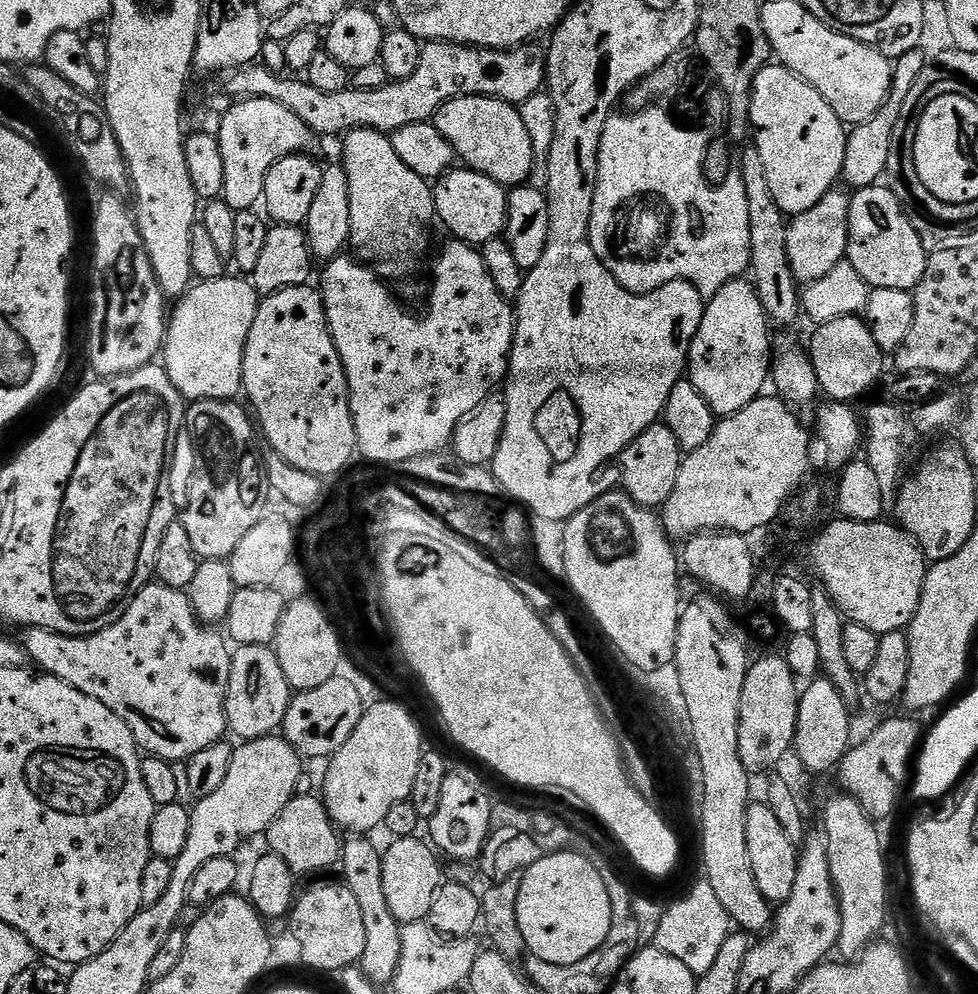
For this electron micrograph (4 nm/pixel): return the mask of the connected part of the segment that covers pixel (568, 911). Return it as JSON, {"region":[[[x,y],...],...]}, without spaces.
{"region":[[[558,852],[552,855],[541,855],[538,862],[534,862],[534,866],[530,866],[523,872],[521,878],[521,889],[518,892],[517,902],[517,920],[519,929],[522,930],[522,938],[524,939],[525,949],[531,955],[542,958],[543,962],[554,962],[557,966],[570,966],[576,964],[584,958],[590,958],[594,954],[594,950],[598,950],[602,946],[602,942],[606,940],[606,934],[610,932],[610,894],[606,894],[606,882],[602,882],[602,874],[591,864],[591,862],[578,852]]]}

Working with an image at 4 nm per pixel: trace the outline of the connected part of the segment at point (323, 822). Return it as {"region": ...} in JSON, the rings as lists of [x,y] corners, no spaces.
{"region":[[[316,794],[293,796],[286,810],[282,810],[282,814],[278,814],[278,818],[274,818],[274,822],[269,826],[266,833],[267,840],[267,851],[282,858],[286,866],[290,866],[290,870],[297,874],[320,872],[323,868],[330,867],[335,860],[337,863],[342,856],[341,833],[333,824],[323,799]]]}

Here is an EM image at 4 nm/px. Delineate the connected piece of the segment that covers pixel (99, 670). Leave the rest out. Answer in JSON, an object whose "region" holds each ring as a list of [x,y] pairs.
{"region":[[[150,582],[136,595],[134,602],[130,602],[126,614],[122,614],[114,626],[98,630],[98,634],[63,636],[45,628],[29,628],[23,633],[22,643],[29,661],[39,671],[74,686],[74,690],[82,690],[82,694],[90,694],[90,698],[98,698],[102,706],[110,706],[110,710],[130,726],[137,745],[145,753],[184,762],[198,754],[198,750],[206,750],[206,746],[225,739],[228,732],[226,694],[233,649],[216,631],[197,616],[187,591]]]}

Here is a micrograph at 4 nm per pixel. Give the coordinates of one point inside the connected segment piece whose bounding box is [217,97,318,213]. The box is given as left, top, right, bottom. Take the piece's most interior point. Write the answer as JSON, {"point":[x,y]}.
{"point":[255,133]}

